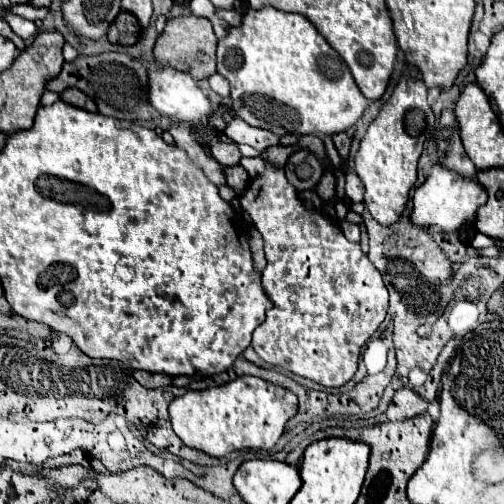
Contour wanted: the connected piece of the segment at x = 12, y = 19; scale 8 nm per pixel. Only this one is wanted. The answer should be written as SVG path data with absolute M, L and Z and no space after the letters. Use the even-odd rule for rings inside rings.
M5 14L3 20L5 20L5 22L13 28L13 32L15 32L17 36L21 36L23 40L37 34L37 26L35 26L31 20L27 20L27 18L21 18L21 16L15 16L15 14Z

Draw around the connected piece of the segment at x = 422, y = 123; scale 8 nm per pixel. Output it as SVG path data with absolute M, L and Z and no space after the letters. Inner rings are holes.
M405 70L379 116L369 124L355 154L355 172L365 186L363 204L381 226L391 226L403 214L409 190L417 182L417 162L427 138L425 128L433 126L433 122L435 116L427 104L427 86L421 80L413 80Z

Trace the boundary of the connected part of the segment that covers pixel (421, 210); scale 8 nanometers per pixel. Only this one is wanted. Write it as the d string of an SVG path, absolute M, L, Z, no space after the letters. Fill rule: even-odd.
M433 166L429 178L415 190L411 220L415 226L453 232L459 226L471 222L485 202L487 202L487 190L479 184L477 178L461 178L461 174L453 174L453 170Z

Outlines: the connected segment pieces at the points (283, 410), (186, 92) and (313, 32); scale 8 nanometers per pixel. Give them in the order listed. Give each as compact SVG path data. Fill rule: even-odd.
M241 376L223 386L189 390L169 404L169 418L175 434L195 450L209 456L225 456L233 450L271 450L289 418L297 414L297 396L279 384L255 376Z
M149 68L149 102L151 106L173 118L199 122L213 112L209 98L199 90L191 74L171 68Z
M275 8L247 10L243 24L231 28L227 38L219 40L217 46L217 72L231 82L233 112L255 128L269 130L277 136L293 134L325 134L333 136L349 130L363 116L367 100L357 88L347 64L327 44L325 38L319 42L317 28L301 14L289 14Z

